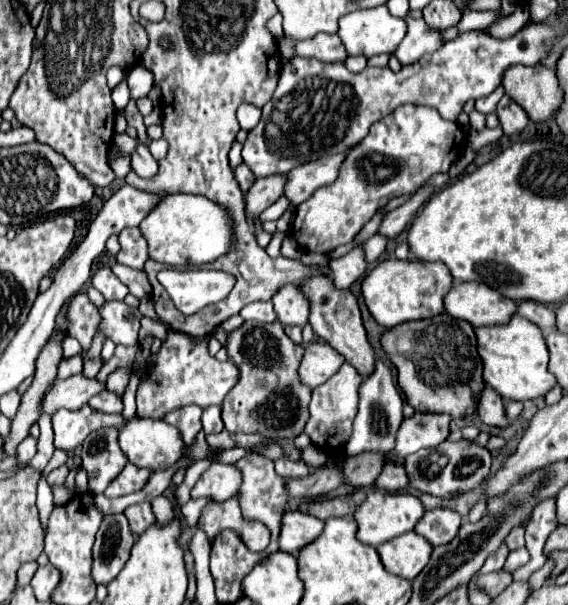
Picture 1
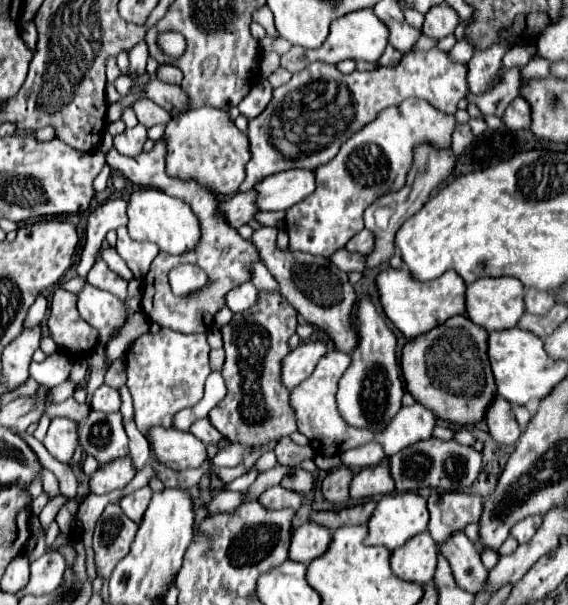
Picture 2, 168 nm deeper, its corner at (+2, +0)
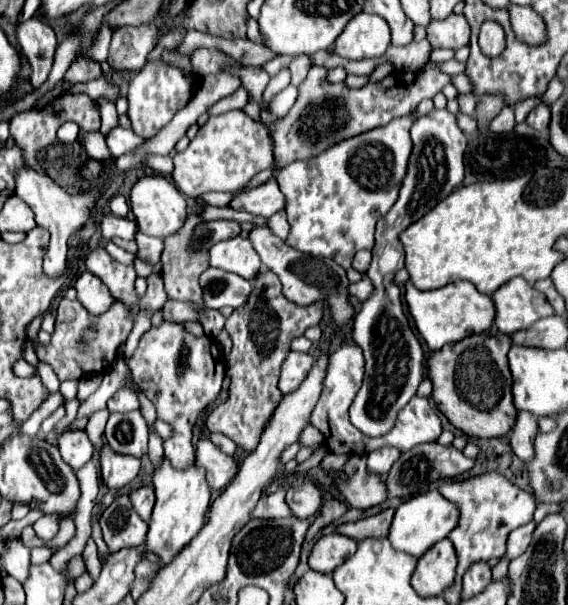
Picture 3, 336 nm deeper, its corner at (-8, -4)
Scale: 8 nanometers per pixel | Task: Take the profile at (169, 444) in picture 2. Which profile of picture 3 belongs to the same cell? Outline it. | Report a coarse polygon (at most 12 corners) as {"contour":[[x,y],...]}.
{"contour":[[200,439],[196,463],[210,489],[228,487],[240,467],[210,439]]}

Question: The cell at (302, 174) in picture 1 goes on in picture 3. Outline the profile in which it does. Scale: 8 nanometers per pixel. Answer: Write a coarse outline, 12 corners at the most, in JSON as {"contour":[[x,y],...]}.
{"contour":[[270,179],[236,193],[228,207],[268,219],[284,209]]}

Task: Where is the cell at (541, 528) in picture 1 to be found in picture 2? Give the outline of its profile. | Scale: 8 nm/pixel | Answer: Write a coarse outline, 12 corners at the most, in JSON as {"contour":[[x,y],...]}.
{"contour":[[526,517],[510,533],[518,543],[528,543],[540,527],[542,517]]}

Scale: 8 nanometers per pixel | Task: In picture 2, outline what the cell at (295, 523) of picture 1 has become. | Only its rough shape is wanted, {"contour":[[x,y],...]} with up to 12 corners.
{"contour":[[318,523],[294,527],[288,555],[310,563],[330,543]]}

